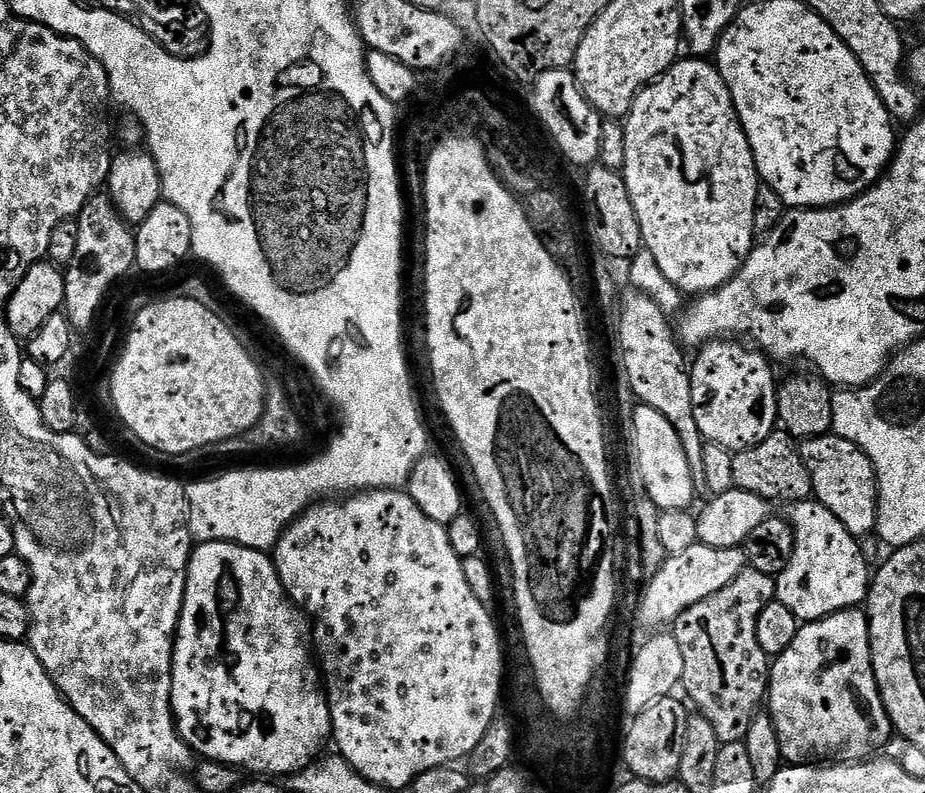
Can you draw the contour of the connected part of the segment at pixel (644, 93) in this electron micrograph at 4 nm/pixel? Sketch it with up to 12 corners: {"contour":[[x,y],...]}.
{"contour":[[722,74],[640,89],[622,175],[681,293],[736,276],[762,183]]}

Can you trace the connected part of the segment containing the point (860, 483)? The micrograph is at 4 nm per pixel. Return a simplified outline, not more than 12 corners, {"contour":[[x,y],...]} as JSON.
{"contour":[[835,434],[800,444],[815,499],[851,536],[876,531],[867,454]]}

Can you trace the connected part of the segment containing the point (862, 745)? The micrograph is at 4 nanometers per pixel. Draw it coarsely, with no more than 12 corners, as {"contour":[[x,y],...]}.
{"contour":[[860,608],[799,625],[766,712],[788,764],[894,736]]}

